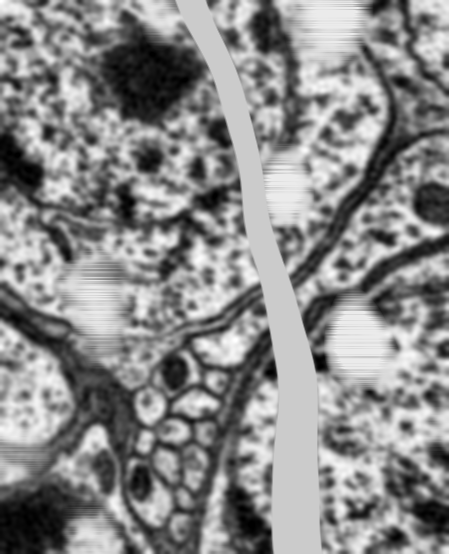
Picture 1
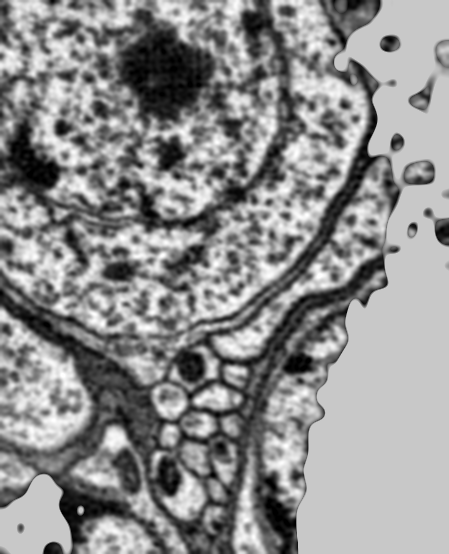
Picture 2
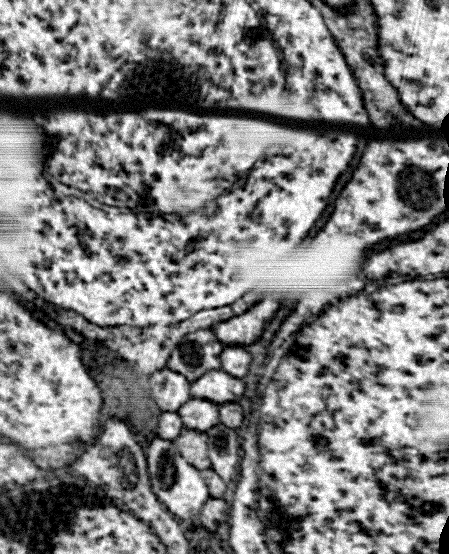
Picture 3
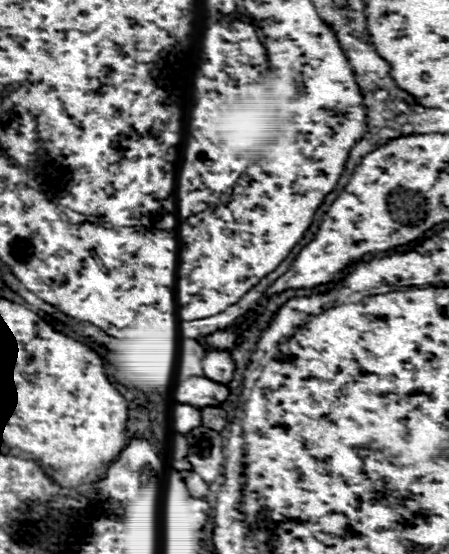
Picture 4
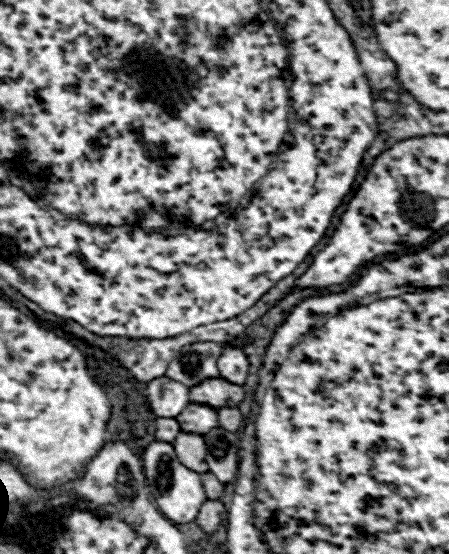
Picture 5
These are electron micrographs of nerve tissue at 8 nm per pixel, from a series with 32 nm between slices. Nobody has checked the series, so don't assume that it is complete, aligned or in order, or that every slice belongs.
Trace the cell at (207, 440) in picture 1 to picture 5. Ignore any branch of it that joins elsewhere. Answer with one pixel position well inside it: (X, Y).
(230, 419)

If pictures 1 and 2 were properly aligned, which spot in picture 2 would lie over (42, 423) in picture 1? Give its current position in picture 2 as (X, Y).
(54, 421)

